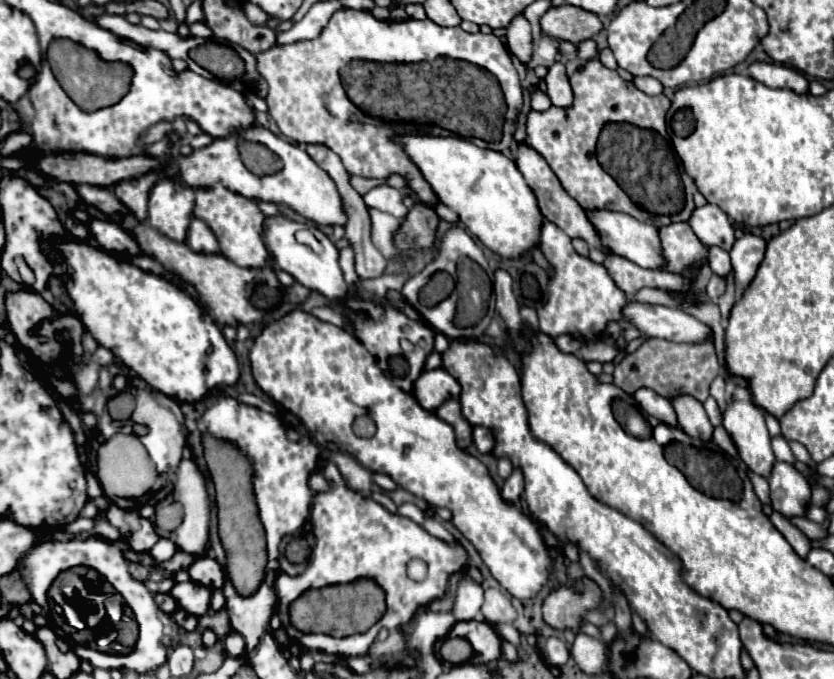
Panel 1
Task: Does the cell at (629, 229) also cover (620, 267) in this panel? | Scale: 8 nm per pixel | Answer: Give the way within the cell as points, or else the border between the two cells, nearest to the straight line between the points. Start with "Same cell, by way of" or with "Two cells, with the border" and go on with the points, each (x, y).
Two cells, with the border (612, 254), (625, 257), (625, 259), (632, 261), (633, 263), (635, 263), (635, 265), (638, 265), (643, 269), (663, 270), (664, 268)

